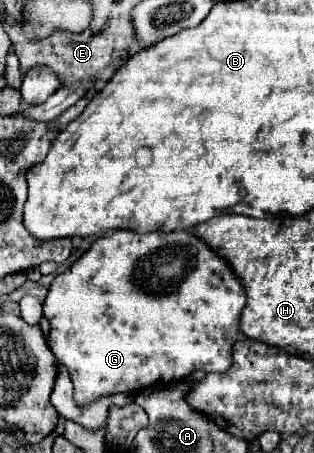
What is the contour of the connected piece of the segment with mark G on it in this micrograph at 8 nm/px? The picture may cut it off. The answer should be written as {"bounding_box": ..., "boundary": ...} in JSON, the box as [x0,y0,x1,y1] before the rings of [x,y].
{"bounding_box":[44,229,244,405],"boundary":[[[118,229],[96,239],[68,271],[56,275],[44,301],[44,317],[50,321],[48,345],[66,365],[74,383],[74,401],[88,405],[116,393],[172,385],[194,371],[226,373],[232,365],[232,347],[240,335],[244,307],[242,279],[192,231],[136,233]]]}

